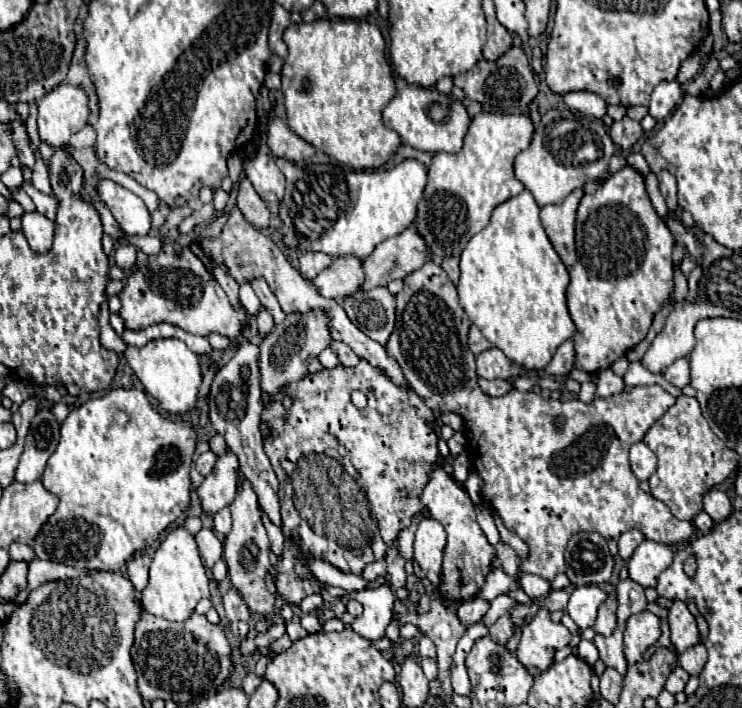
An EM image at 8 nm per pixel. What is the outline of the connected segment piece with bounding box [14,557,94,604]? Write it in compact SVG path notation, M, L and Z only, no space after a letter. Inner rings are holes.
M34 557L30 561L30 573L28 573L28 585L26 589L19 592L14 602L22 604L26 601L30 591L40 587L46 581L56 581L56 579L68 579L68 577L80 577L86 573L94 573L94 571L78 571L76 567L66 567L66 565L58 565L54 561L42 561L38 557Z

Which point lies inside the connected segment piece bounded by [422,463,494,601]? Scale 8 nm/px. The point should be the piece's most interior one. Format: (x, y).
(467, 559)

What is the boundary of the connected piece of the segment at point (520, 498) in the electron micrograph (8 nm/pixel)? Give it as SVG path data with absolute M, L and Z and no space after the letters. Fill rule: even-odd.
M428 261L424 267L406 275L404 289L396 295L396 331L390 335L386 351L398 361L410 387L432 411L454 411L464 419L470 461L482 479L482 501L488 503L502 517L504 525L530 547L530 557L520 563L520 571L544 579L554 579L558 573L564 573L566 543L578 531L596 531L604 539L618 539L624 531L638 529L646 539L670 547L692 539L694 525L674 519L666 503L644 493L628 463L630 445L642 441L650 425L674 405L676 399L668 391L660 385L646 385L606 399L596 397L592 403L582 403L578 399L562 403L544 399L532 391L522 393L516 389L504 397L488 397L476 383L476 359L468 349L468 327L470 321L458 305L456 285L440 265ZM556 417L564 419L562 429L554 427Z

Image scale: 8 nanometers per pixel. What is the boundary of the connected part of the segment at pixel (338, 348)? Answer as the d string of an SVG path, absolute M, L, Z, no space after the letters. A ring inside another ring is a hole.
M332 341L330 345L334 349L334 353L338 355L338 359L342 361L342 365L346 367L356 367L360 363L360 357L346 345L346 343L340 343L340 341Z

